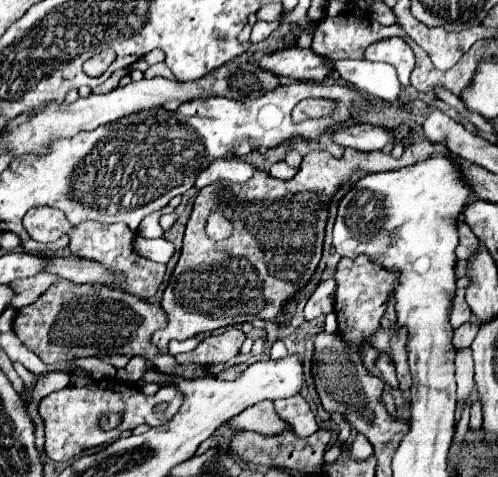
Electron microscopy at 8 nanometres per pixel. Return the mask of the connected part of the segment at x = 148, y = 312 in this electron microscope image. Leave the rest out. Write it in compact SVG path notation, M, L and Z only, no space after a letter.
M56 281L32 305L16 311L12 331L18 339L46 363L70 361L74 357L106 357L106 355L142 355L158 361L160 353L150 341L156 329L164 329L168 317L162 307L138 301L128 293L118 293L106 285L76 285Z

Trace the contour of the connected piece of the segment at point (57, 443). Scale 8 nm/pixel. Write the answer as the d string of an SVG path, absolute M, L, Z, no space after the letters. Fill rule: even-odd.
M102 379L94 381L86 387L74 387L68 385L60 391L50 393L40 401L40 415L46 423L46 455L52 461L68 461L90 447L100 447L104 443L112 443L118 439L120 433L134 429L142 423L148 423L152 427L162 425L162 417L156 413L158 403L166 403L170 399L170 389L162 387L156 395L148 397L142 391L138 391L134 385L120 383L116 379ZM102 413L124 413L124 421L120 427L112 431L102 431L96 425L96 419Z

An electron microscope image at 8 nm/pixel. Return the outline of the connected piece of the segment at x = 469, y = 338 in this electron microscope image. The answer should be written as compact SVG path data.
M470 322L461 325L459 328L454 330L454 335L453 335L454 347L456 347L457 350L470 348L478 331L479 331L479 326L472 324Z

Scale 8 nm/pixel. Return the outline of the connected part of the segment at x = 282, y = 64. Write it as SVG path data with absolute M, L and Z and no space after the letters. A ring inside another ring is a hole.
M296 45L264 55L258 61L258 67L278 77L290 77L296 81L324 81L334 71L322 55Z

